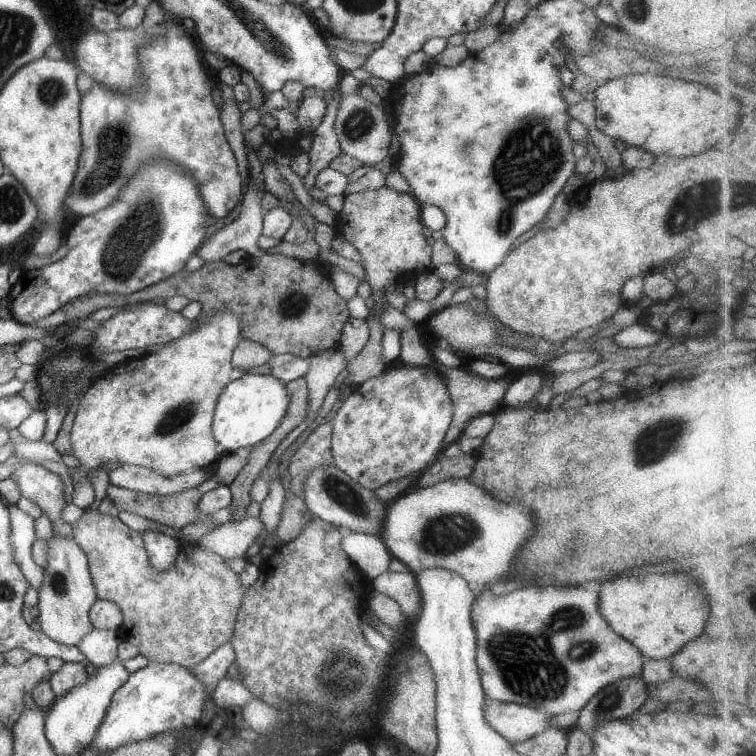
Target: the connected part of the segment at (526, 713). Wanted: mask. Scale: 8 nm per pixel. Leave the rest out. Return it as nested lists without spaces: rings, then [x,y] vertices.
[[[496,700],[486,701],[485,712],[488,724],[514,744],[542,734],[550,728],[552,720],[550,714],[538,708]]]

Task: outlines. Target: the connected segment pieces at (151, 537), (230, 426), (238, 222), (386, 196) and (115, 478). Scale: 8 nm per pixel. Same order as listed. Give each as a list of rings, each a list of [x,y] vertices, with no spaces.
[[[153,529],[144,530],[141,535],[148,552],[150,566],[158,572],[168,570],[176,560],[181,547],[180,542],[174,537]]]
[[[244,373],[241,378],[230,382],[222,390],[214,411],[212,434],[225,454],[234,453],[239,448],[254,446],[280,426],[280,420],[288,412],[288,404],[290,396],[285,383],[272,375]]]
[[[258,180],[250,181],[240,204],[241,212],[236,220],[218,229],[195,252],[205,263],[217,262],[230,252],[244,249],[248,254],[260,256],[266,250],[257,246],[263,234],[264,211],[262,209],[262,186]]]
[[[387,185],[376,190],[366,190],[344,195],[340,238],[350,243],[360,254],[360,262],[366,270],[368,284],[373,290],[375,306],[372,316],[382,320],[386,300],[386,290],[395,280],[404,279],[408,273],[418,270],[433,270],[431,246],[426,242],[420,220],[422,205],[412,193],[400,193]]]
[[[214,464],[206,468],[194,469],[176,476],[162,476],[156,470],[138,465],[118,466],[108,471],[110,484],[151,495],[171,495],[196,488],[214,473]]]

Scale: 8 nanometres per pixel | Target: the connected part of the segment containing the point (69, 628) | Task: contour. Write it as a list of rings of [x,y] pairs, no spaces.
[[[53,534],[48,539],[48,560],[43,570],[44,580],[40,590],[37,590],[40,614],[36,620],[50,640],[64,646],[78,646],[88,634],[94,632],[89,612],[98,600],[86,554],[72,536]]]

